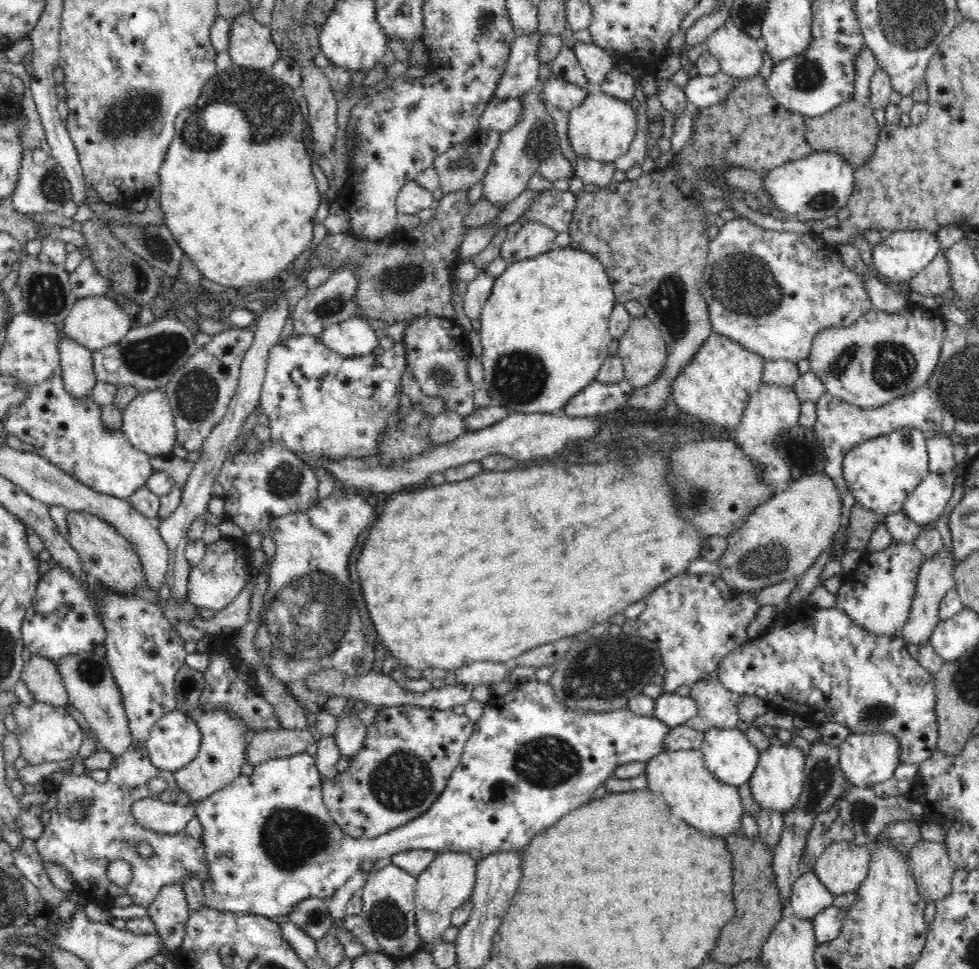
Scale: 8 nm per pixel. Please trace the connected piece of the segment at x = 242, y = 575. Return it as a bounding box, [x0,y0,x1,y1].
[187,538,249,613]

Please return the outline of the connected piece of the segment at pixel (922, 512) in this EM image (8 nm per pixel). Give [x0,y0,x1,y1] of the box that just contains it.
[901,472,957,525]

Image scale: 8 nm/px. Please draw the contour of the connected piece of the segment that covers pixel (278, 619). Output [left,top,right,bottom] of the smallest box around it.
[254,487,374,715]

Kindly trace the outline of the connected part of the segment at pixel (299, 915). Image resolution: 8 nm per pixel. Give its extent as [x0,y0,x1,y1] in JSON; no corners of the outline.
[287,898,332,940]

